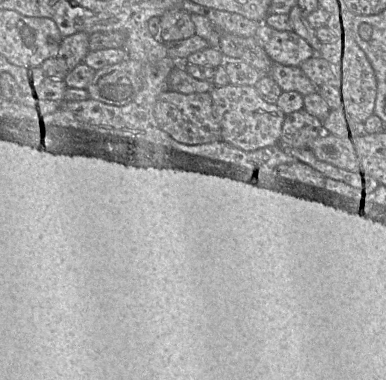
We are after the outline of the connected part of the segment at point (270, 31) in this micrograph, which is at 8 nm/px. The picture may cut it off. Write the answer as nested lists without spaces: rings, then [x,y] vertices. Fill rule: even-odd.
[[[263,20],[259,22],[254,38],[272,61],[285,66],[300,67],[304,61],[312,57],[312,49],[305,39],[294,31],[286,32],[271,28]]]

